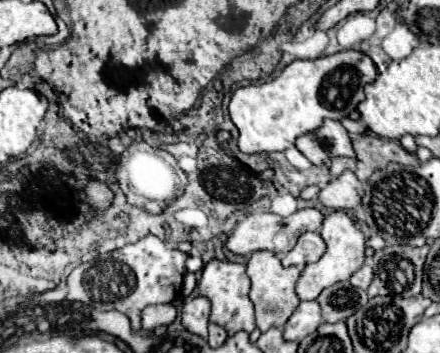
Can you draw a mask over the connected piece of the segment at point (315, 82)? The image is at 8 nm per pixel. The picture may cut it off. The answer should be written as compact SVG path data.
M343 50L315 60L293 60L275 80L237 88L229 102L229 116L239 130L239 150L255 154L291 148L299 136L317 130L325 118L349 116L365 98L363 86L373 80L373 60L363 52Z

